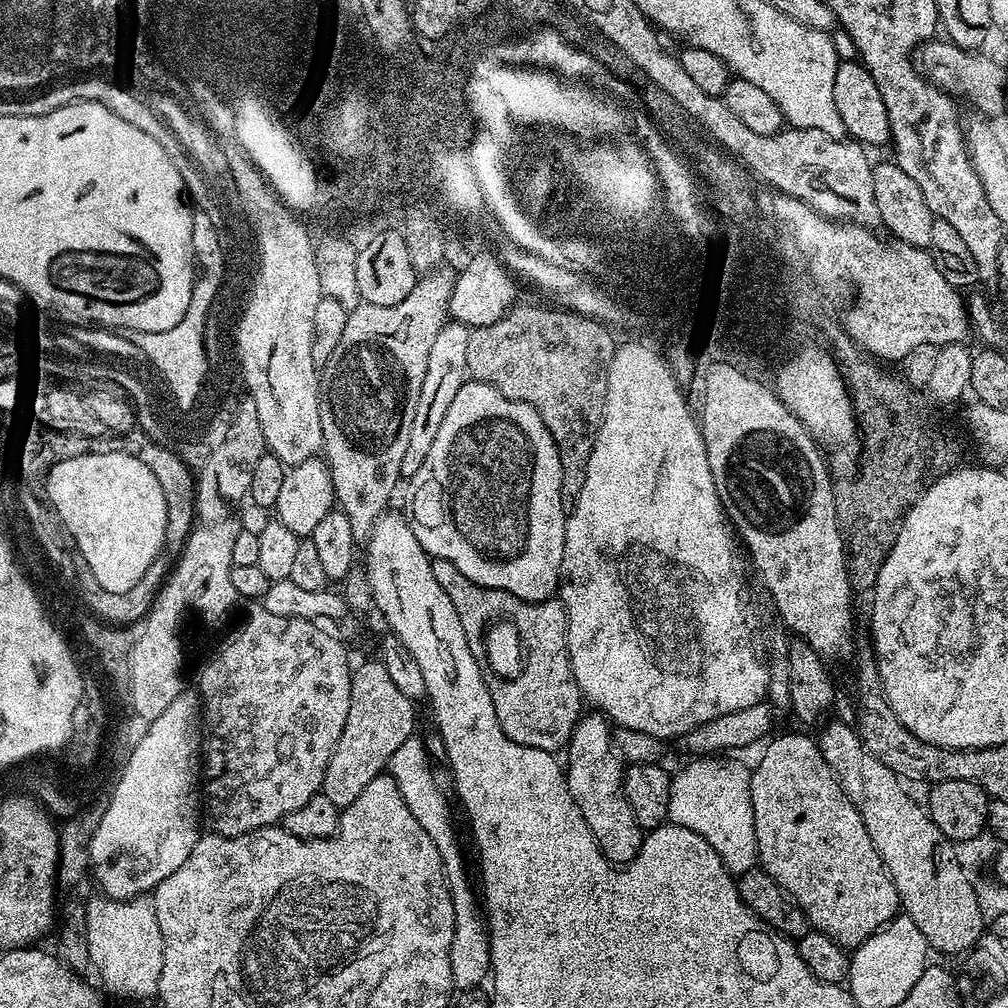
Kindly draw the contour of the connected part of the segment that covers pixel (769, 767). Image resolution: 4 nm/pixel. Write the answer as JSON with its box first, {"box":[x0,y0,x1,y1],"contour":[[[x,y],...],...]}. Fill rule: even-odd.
{"box":[750,736,901,950],"contour":[[[780,736],[777,740],[771,740],[767,741],[769,744],[768,749],[764,752],[764,757],[757,762],[756,768],[754,764],[751,769],[750,798],[754,806],[754,834],[756,835],[756,855],[759,867],[763,868],[766,874],[770,874],[770,878],[774,878],[774,882],[778,882],[778,886],[782,886],[788,891],[792,900],[804,911],[809,925],[815,931],[824,932],[830,938],[834,938],[834,942],[838,942],[845,950],[855,950],[859,948],[863,940],[867,940],[875,932],[895,921],[892,919],[895,918],[896,912],[898,916],[901,911],[898,890],[894,890],[894,882],[884,868],[882,858],[862,822],[860,812],[850,802],[850,798],[846,798],[842,786],[836,780],[836,774],[830,770],[830,766],[826,766],[826,758],[822,758],[819,743],[813,737],[811,740],[808,736]]]}

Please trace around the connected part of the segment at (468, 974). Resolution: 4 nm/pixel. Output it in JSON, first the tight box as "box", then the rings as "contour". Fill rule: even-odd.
{"box":[387,734,492,989],"contour":[[[413,734],[394,750],[387,771],[394,778],[410,814],[418,818],[422,830],[430,834],[434,846],[444,863],[444,873],[448,879],[450,898],[454,902],[454,942],[450,946],[450,970],[452,982],[457,989],[479,988],[489,979],[492,959],[488,949],[488,929],[478,907],[478,896],[472,893],[472,884],[468,881],[468,872],[464,869],[464,856],[460,853],[460,844],[456,841],[456,828],[452,825],[452,812],[448,809],[448,800],[442,789],[436,785],[436,776],[432,773],[433,757],[424,749],[424,741]]]}

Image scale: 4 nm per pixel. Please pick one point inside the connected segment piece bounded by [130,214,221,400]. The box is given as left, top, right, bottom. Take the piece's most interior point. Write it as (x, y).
(184, 365)

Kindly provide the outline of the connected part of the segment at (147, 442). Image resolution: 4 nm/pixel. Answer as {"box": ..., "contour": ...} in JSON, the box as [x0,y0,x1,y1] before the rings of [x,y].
{"box":[123,430,196,561],"contour":[[[132,430],[123,437],[123,451],[129,452],[134,458],[146,462],[151,472],[158,479],[162,487],[162,494],[166,497],[166,534],[164,535],[163,555],[169,561],[176,561],[183,552],[184,544],[188,540],[196,522],[196,482],[192,471],[187,467],[179,453],[174,454],[164,447],[161,441],[152,441],[141,430]]]}

